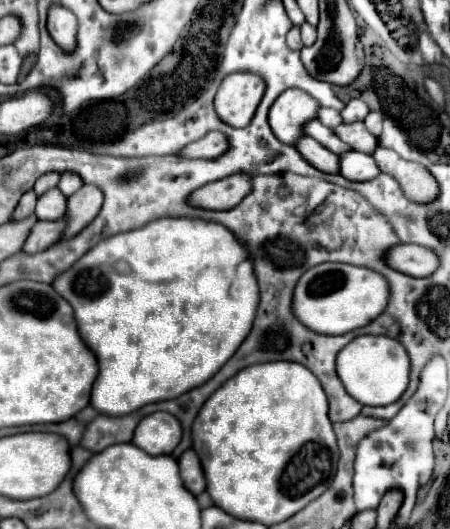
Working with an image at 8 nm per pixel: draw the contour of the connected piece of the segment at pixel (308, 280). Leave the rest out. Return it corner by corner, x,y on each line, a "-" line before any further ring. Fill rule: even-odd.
322,263
308,269
294,289
294,315
316,333
344,335
372,323
384,313
390,299
390,285
386,277
368,267
348,263

